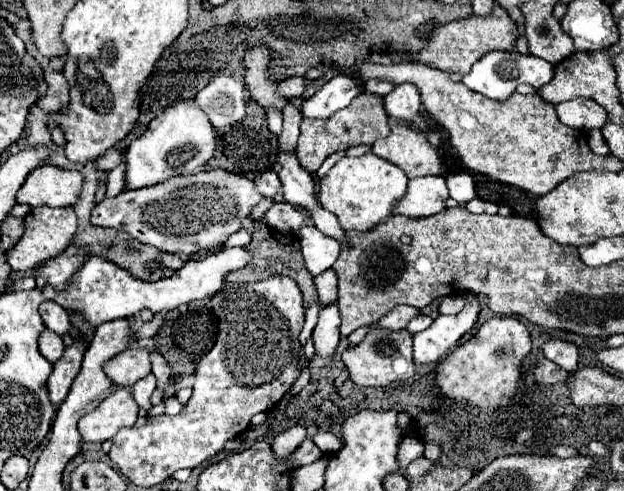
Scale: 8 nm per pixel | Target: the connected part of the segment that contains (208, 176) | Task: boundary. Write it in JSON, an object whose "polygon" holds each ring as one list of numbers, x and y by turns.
{"polygon":[[213,169,179,175,155,187,141,187,139,191,123,191,113,199,107,197,103,203,95,205,91,223,123,229,135,239,167,253,195,257,203,251,223,249,227,237,241,229,241,221,249,217,251,209,261,199,263,195,255,191,253,181,223,169]]}

